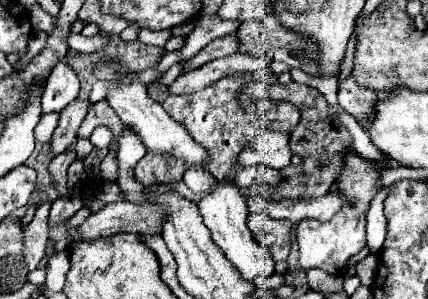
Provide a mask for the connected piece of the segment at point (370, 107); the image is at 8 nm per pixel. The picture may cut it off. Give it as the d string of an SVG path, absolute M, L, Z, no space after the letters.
M349 76L339 84L337 100L339 106L347 114L351 114L357 120L357 124L367 132L375 118L375 104L379 102L377 92L371 92L371 88L363 88L355 84L355 78Z

